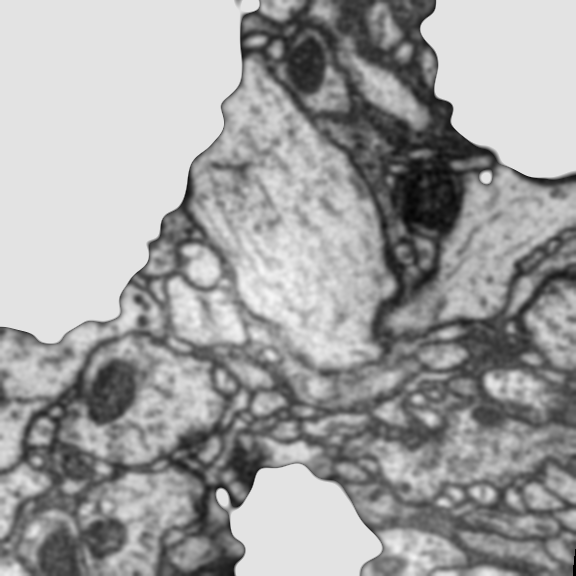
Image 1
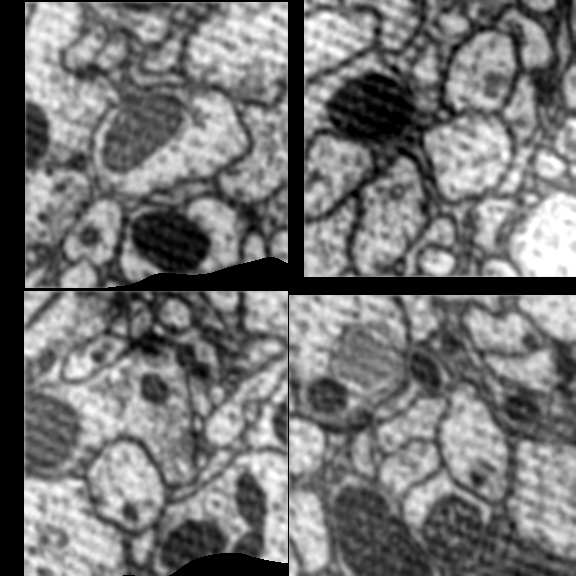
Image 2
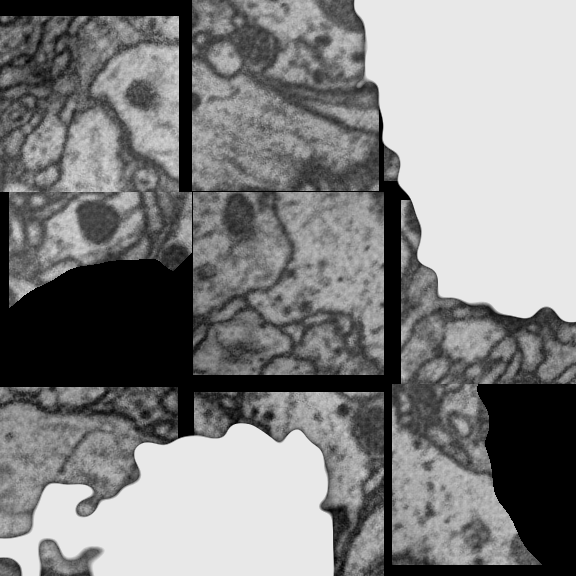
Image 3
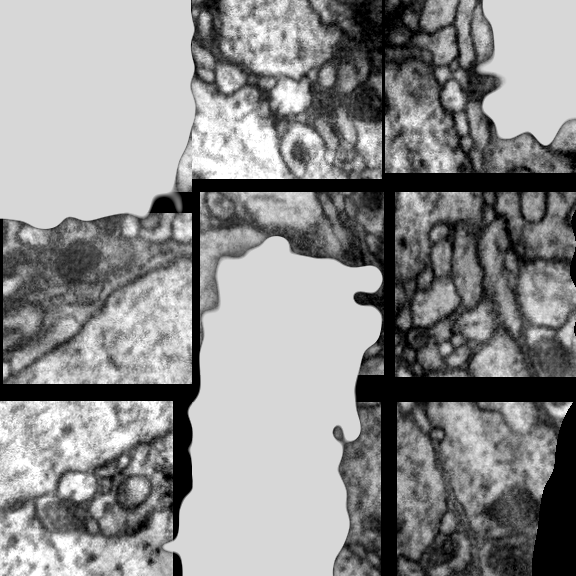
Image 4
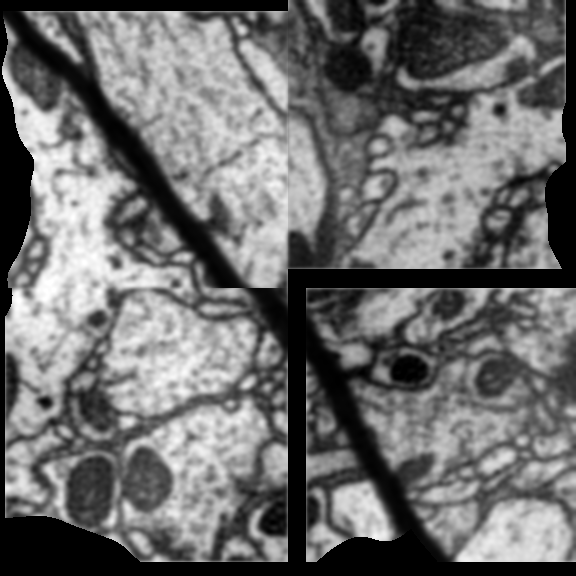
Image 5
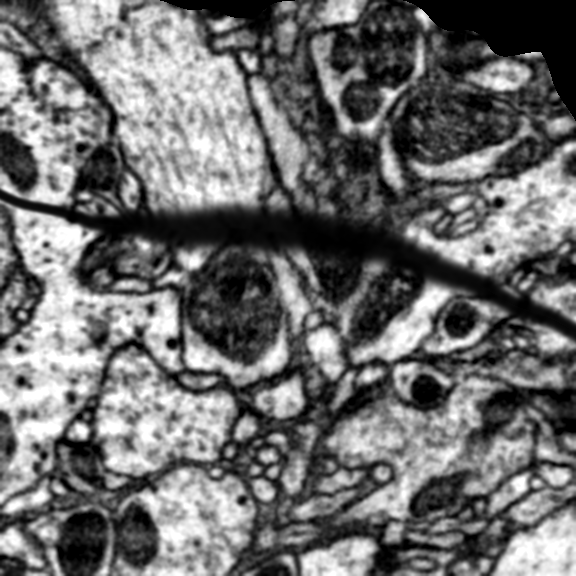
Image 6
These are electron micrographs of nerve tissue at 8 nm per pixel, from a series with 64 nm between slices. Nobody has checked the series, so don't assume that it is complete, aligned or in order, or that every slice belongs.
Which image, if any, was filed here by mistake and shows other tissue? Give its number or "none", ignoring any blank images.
2

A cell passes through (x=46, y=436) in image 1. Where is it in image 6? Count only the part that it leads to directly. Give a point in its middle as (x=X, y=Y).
(x=81, y=432)

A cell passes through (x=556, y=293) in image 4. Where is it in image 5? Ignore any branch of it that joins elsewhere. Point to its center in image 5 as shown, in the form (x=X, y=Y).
(x=369, y=509)

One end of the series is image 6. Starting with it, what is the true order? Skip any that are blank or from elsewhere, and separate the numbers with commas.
6, 5, 4, 3, 1

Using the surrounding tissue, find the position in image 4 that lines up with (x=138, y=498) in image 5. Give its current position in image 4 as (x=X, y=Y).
(x=525, y=520)

